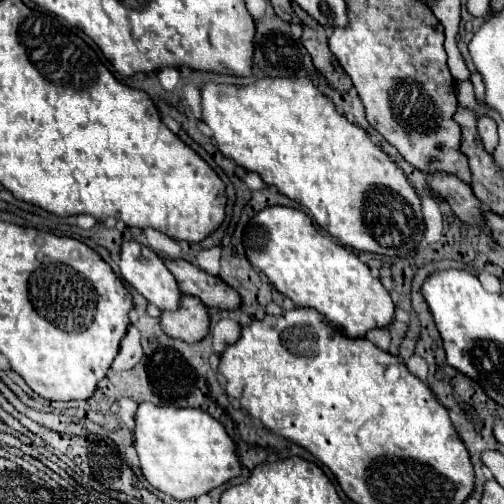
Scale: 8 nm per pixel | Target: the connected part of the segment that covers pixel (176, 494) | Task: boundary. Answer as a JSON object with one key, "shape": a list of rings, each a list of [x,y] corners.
{"shape":[[[142,402],[136,412],[134,448],[138,452],[144,478],[156,490],[178,500],[208,494],[212,488],[218,488],[240,474],[240,462],[234,454],[232,438],[218,420],[196,408],[174,408]]]}

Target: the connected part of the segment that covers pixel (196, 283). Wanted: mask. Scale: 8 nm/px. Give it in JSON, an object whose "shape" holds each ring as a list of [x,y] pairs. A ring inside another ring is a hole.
{"shape":[[[178,260],[178,270],[170,270],[178,282],[178,288],[182,294],[192,294],[200,298],[208,308],[222,308],[222,310],[234,310],[240,306],[240,296],[234,288],[230,288],[226,282],[222,282],[218,276],[212,276],[198,266]]]}

